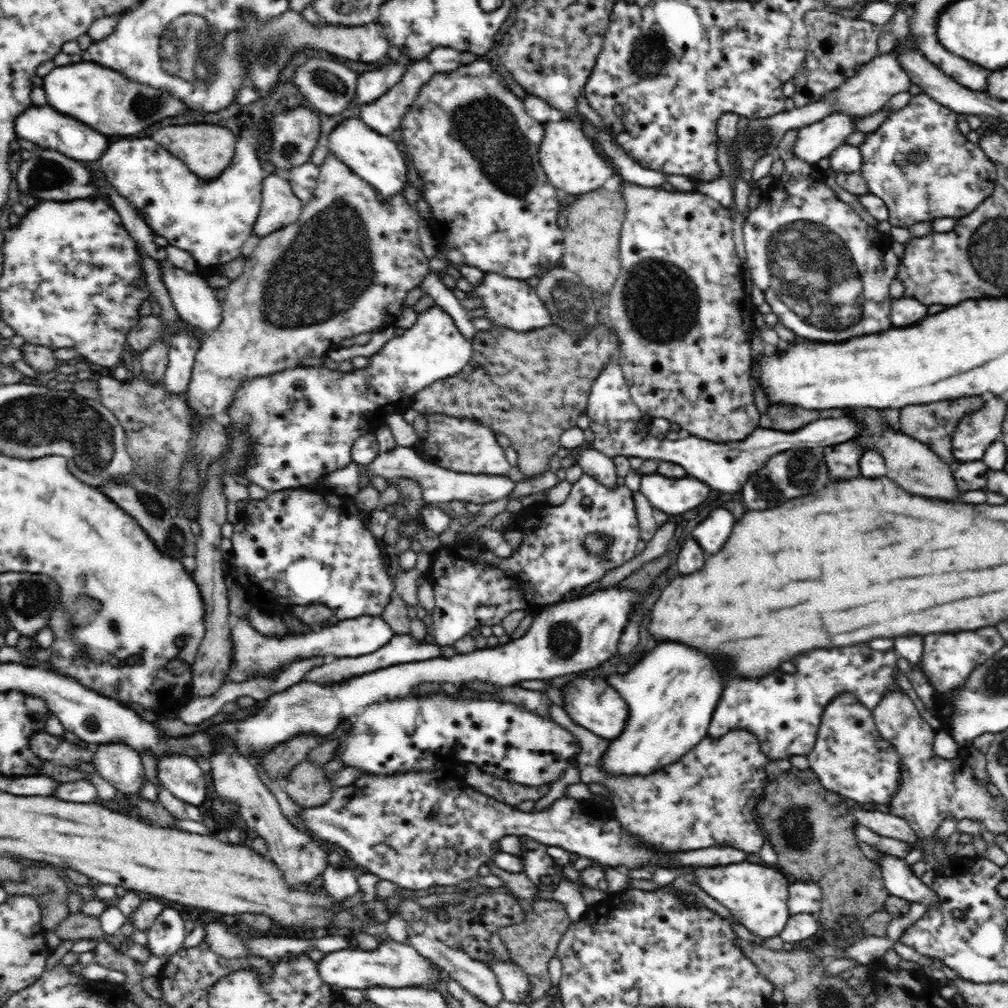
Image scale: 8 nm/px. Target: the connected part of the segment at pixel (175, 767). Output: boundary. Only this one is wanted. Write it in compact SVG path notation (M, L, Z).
M169 755L158 759L158 781L178 800L200 807L207 797L205 773L190 756Z

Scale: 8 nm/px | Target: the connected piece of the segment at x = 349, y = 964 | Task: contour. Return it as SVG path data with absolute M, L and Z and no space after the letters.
M392 939L382 940L376 950L365 951L353 945L350 949L326 953L320 962L316 962L316 965L318 965L320 977L326 984L337 990L357 988L362 992L374 986L436 989L442 980L442 975L446 974L440 967L420 955L412 945L402 944Z

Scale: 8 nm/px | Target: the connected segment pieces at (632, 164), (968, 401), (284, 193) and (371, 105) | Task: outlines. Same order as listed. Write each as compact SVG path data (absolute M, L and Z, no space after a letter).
M586 121L582 123L582 127L586 133L589 133L589 137L602 147L603 154L611 158L615 172L620 174L624 180L648 188L660 188L659 186L666 182L665 173L642 168L633 158L630 158L627 152L613 140L611 132L606 133L606 131L590 126Z
M962 398L962 400L952 400L952 402L934 402L926 406L906 406L900 410L900 420L897 427L908 436L920 440L922 444L927 444L932 452L935 452L944 462L951 466L957 464L956 457L952 455L952 434L958 426L958 422L968 414L976 412L982 408L982 402L978 398Z
M274 172L266 174L262 185L261 207L252 233L265 237L296 222L302 214L303 204L293 193L285 175Z
M412 62L412 66L406 68L402 80L385 91L384 96L374 102L364 103L358 108L360 114L356 115L374 131L381 135L392 136L394 130L401 128L404 114L415 102L420 88L428 82L436 70L430 66L430 62Z

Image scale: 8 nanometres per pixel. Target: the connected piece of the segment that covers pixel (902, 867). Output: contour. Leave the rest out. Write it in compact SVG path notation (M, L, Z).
M881 852L881 855L876 864L880 865L888 894L906 899L911 903L928 904L929 908L939 903L937 894L915 876L911 866L903 858L884 852Z

